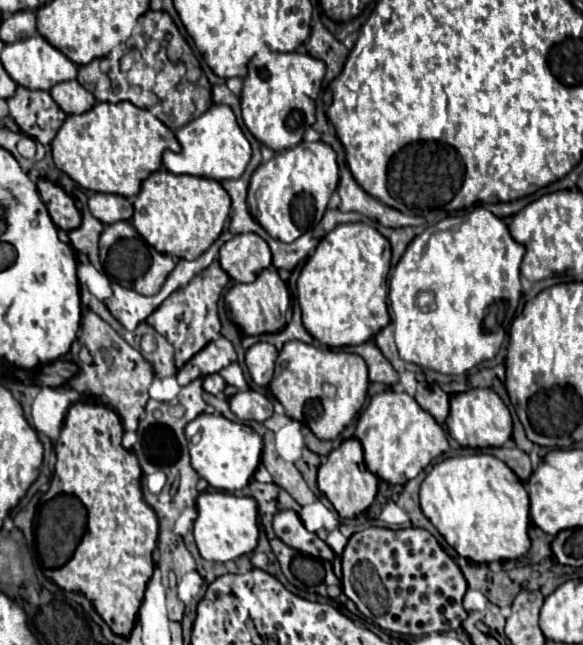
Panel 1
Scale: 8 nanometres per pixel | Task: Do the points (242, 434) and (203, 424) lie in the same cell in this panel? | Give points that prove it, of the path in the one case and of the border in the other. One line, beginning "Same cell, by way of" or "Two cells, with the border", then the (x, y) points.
Same cell, by way of (222, 439)

